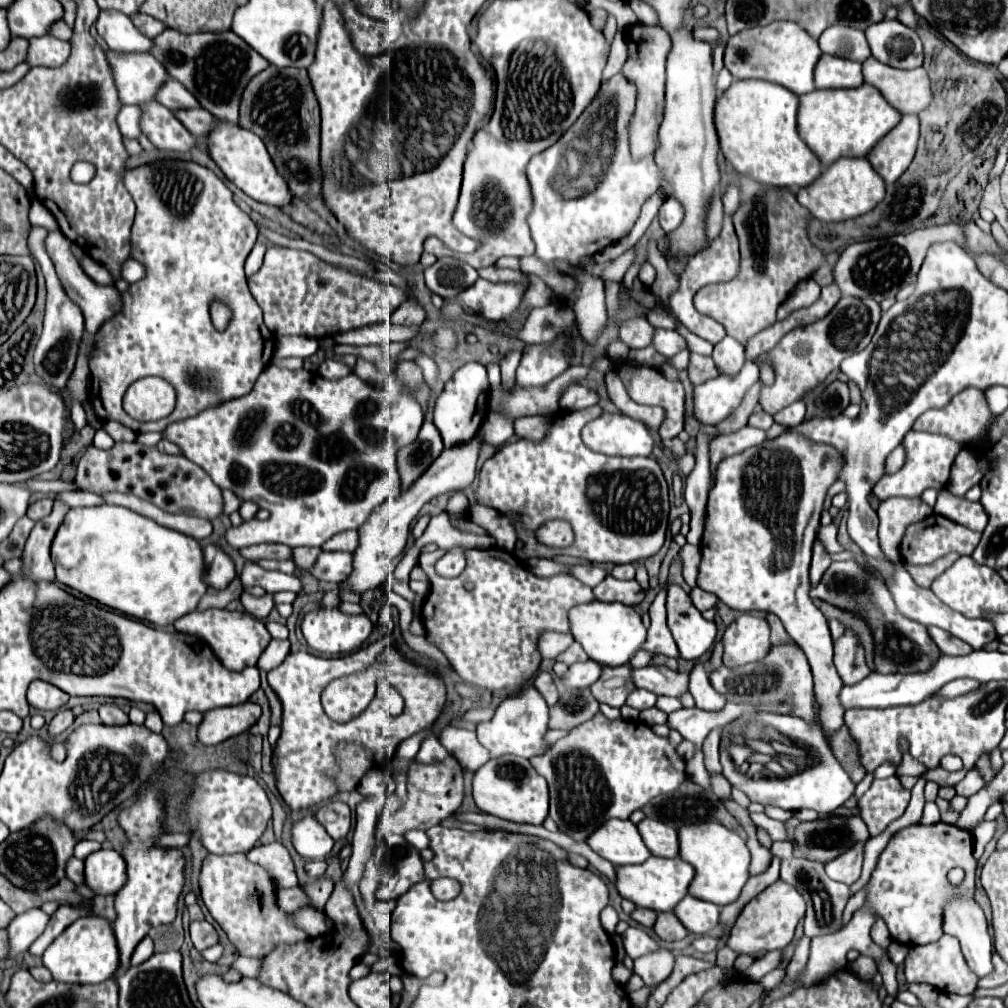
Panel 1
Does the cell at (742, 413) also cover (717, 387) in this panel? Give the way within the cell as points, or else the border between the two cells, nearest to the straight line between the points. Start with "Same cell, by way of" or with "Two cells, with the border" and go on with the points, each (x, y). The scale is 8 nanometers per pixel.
Two cells, with the border (717, 425), (721, 424), (736, 410), (743, 402), (746, 392), (759, 381)

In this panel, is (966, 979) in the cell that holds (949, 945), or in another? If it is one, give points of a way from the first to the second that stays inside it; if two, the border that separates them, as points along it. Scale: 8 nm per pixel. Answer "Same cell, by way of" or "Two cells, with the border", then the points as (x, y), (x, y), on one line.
Same cell, by way of (950, 969)

